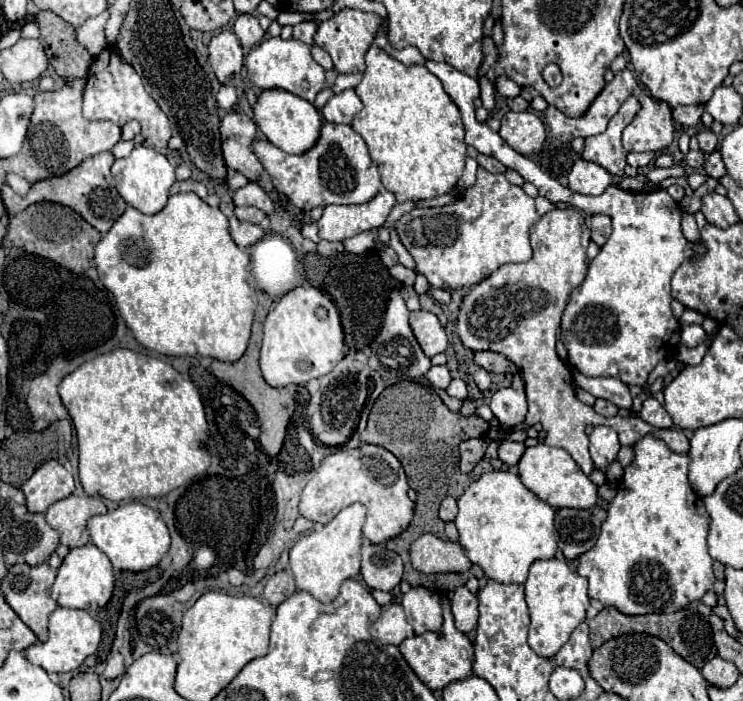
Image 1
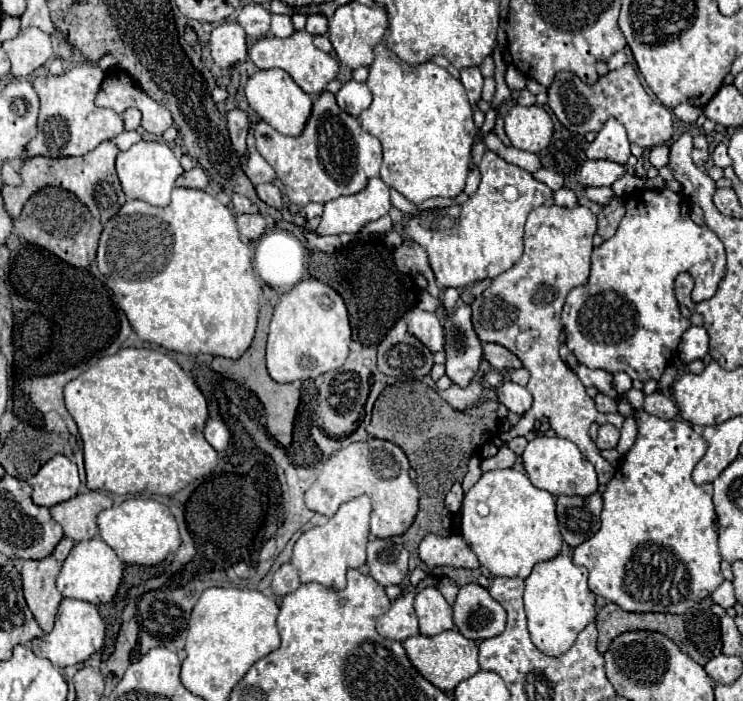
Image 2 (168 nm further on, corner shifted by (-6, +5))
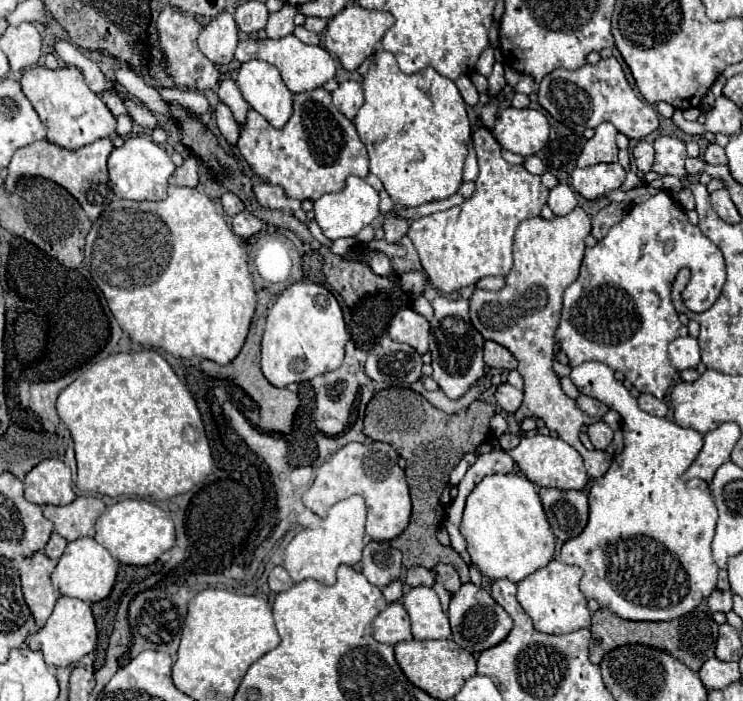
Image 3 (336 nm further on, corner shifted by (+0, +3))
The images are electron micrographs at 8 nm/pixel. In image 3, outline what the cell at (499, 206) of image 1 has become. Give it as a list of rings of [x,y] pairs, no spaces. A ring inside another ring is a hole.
[[[479,128],[473,134],[473,144],[479,160],[479,178],[475,180],[473,196],[461,206],[413,220],[407,232],[425,274],[445,294],[471,286],[485,276],[505,276],[513,266],[511,246],[517,224],[529,216],[537,216],[549,196],[539,176],[503,160],[501,146],[487,128]]]

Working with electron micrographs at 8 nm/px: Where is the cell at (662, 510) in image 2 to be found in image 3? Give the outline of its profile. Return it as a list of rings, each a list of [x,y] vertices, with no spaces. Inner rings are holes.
[[[583,362],[579,366],[575,366],[571,370],[571,382],[579,388],[581,394],[587,394],[591,398],[597,398],[601,400],[605,406],[609,406],[611,410],[617,410],[623,418],[623,438],[625,438],[625,448],[619,456],[613,458],[609,470],[605,476],[601,476],[601,480],[593,480],[593,486],[589,490],[589,522],[585,526],[585,530],[573,538],[573,540],[567,540],[561,548],[561,556],[559,560],[563,564],[575,564],[583,570],[583,578],[581,578],[581,592],[585,594],[585,598],[595,598],[601,606],[609,608],[613,614],[625,618],[625,620],[633,620],[633,622],[639,622],[639,620],[651,620],[651,622],[657,622],[657,620],[673,620],[673,618],[679,618],[679,616],[685,616],[689,614],[695,606],[701,604],[703,598],[707,598],[715,586],[717,586],[717,564],[713,562],[713,554],[711,554],[711,542],[713,542],[713,534],[715,534],[715,522],[717,522],[717,508],[711,500],[711,494],[709,494],[709,484],[703,482],[703,480],[689,480],[689,482],[683,482],[681,476],[683,472],[693,464],[693,460],[697,458],[697,454],[701,452],[703,448],[703,436],[693,430],[693,428],[683,428],[675,422],[671,422],[669,418],[657,418],[657,416],[651,416],[647,412],[643,412],[639,406],[637,406],[637,400],[629,394],[629,390],[623,386],[623,382],[619,382],[615,376],[613,376],[613,370],[601,362]]]

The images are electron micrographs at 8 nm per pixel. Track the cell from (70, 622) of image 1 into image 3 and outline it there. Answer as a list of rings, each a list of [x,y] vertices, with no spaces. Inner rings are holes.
[[[59,596],[47,624],[39,632],[31,634],[27,640],[27,646],[31,650],[43,652],[45,662],[51,666],[71,666],[77,660],[81,660],[85,654],[93,652],[95,644],[97,644],[97,628],[89,604],[69,596]]]

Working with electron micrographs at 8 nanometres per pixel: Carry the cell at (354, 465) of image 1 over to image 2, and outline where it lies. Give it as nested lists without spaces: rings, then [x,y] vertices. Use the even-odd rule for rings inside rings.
[[[371,438],[367,442],[353,442],[341,448],[327,460],[315,484],[307,490],[305,504],[313,512],[333,516],[343,502],[361,494],[367,494],[373,504],[371,512],[373,536],[377,538],[401,536],[411,526],[417,514],[419,492],[409,478],[409,460],[397,444]]]

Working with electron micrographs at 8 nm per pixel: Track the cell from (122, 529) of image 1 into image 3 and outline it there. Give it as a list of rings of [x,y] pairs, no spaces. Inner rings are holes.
[[[125,498],[117,502],[115,506],[107,508],[95,524],[95,540],[111,552],[113,558],[117,558],[123,564],[131,566],[147,566],[159,560],[159,556],[173,548],[175,544],[175,528],[165,510],[159,506],[141,500],[141,498]]]

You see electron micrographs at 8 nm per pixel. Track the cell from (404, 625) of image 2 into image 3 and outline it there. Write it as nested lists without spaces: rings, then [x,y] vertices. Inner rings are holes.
[[[401,602],[389,604],[375,620],[373,620],[373,638],[383,644],[397,644],[403,640],[411,640],[409,614]]]

